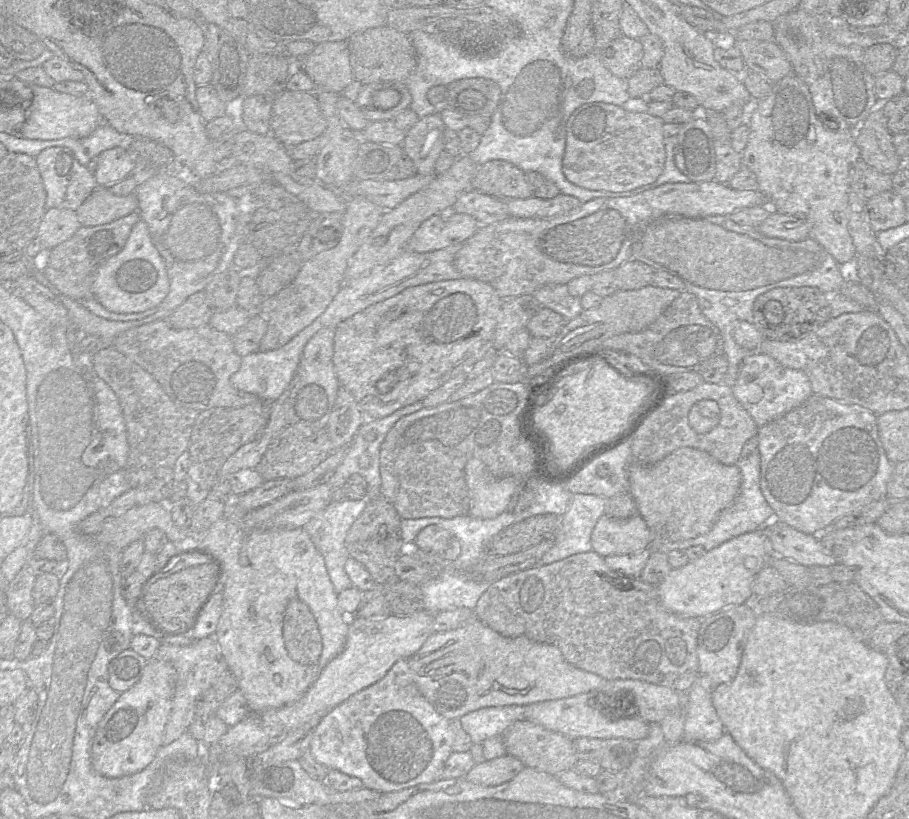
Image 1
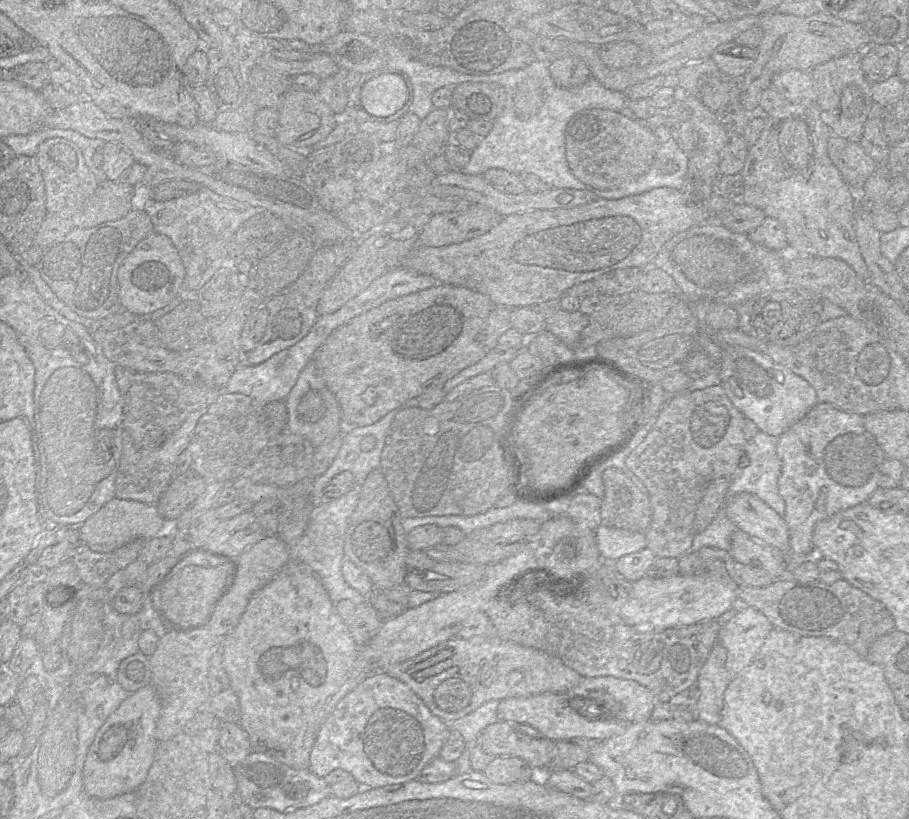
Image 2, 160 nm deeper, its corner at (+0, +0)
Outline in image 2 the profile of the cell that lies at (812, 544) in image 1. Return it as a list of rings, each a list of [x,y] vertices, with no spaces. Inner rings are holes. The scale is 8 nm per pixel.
[[[746,492],[736,494],[726,499],[724,510],[737,529],[787,555],[790,541],[784,517],[759,497]]]

